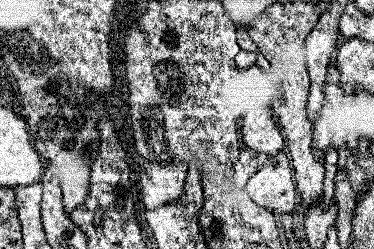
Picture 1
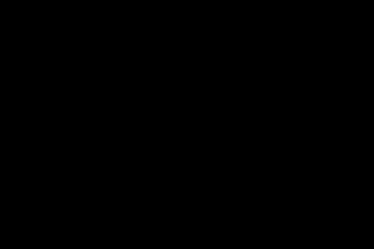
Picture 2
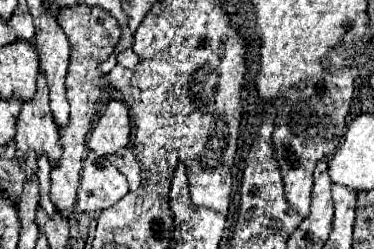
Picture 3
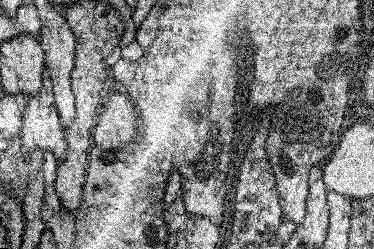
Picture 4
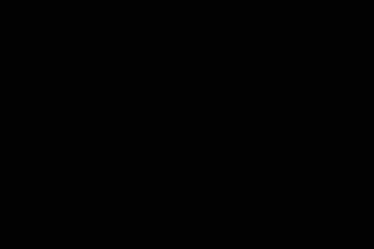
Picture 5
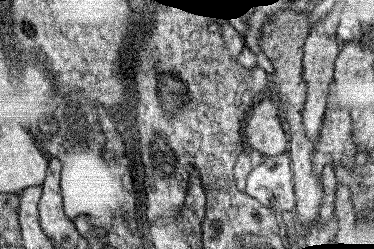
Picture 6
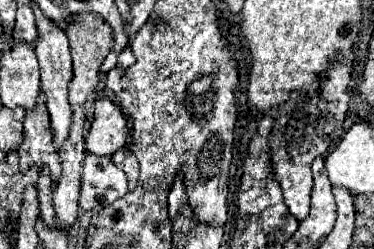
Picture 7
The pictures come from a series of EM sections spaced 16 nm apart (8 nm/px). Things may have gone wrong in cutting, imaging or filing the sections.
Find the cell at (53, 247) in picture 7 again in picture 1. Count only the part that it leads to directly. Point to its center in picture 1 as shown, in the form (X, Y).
(319, 222)

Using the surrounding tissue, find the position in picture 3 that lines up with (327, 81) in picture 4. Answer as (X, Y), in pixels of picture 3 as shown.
(332, 74)

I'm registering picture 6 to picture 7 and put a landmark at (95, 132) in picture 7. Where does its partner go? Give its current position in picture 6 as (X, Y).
(278, 132)

